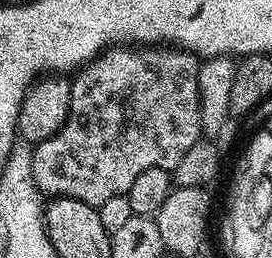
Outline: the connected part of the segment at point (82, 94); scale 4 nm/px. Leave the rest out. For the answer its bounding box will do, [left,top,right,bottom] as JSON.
[33,45,203,208]

